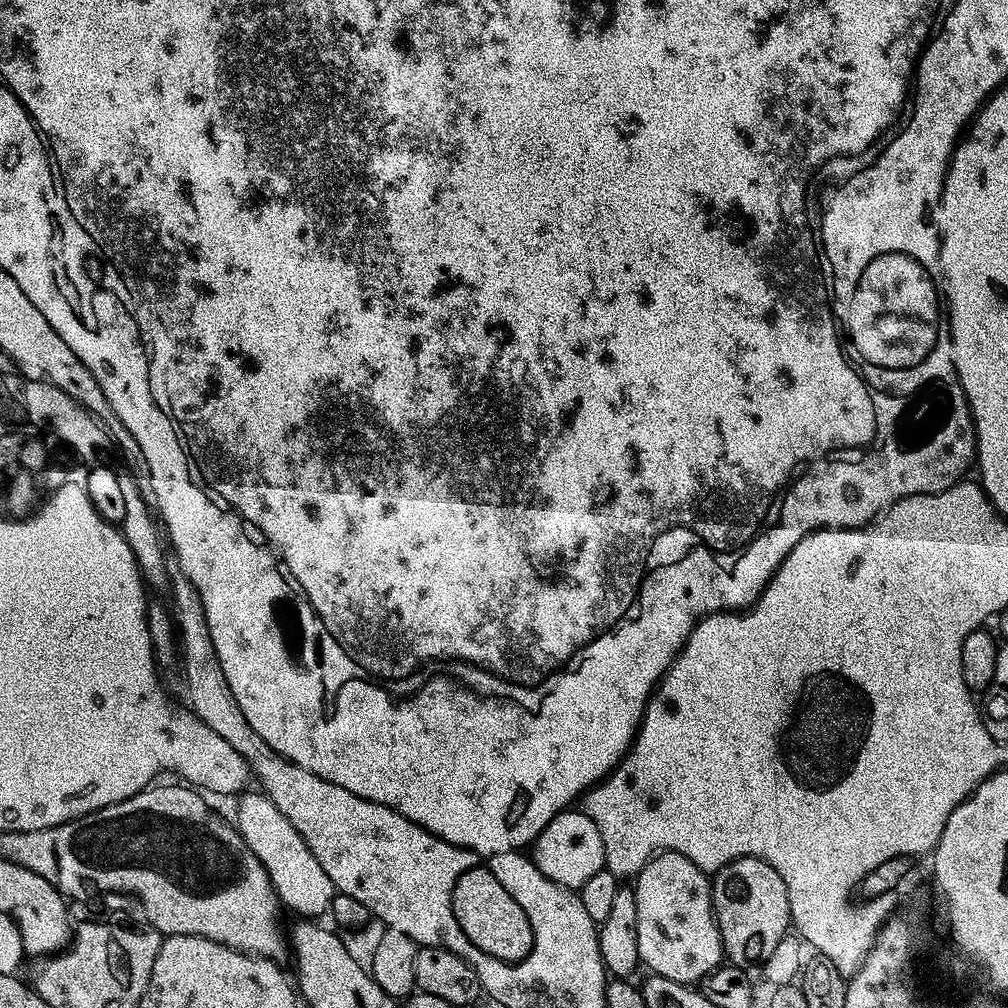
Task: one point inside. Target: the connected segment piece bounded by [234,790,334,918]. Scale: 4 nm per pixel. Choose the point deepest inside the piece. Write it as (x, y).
(302, 886)

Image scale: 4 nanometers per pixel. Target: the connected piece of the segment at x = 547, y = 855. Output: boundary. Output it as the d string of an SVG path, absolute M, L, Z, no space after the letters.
M565 810L555 816L541 832L536 835L530 848L530 858L538 870L555 884L564 888L579 890L594 874L605 871L602 834L598 826L582 810Z

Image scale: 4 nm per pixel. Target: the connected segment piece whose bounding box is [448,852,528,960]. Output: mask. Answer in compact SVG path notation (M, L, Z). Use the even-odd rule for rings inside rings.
M474 852L470 853L472 866L466 866L468 870L460 870L456 876L456 894L448 896L448 910L452 916L452 922L456 924L458 932L464 936L464 940L480 952L486 958L492 960L510 960L510 958L522 958L528 952L526 943L526 925L524 914L514 904L512 896L504 890L500 880L492 878L490 872L476 868Z

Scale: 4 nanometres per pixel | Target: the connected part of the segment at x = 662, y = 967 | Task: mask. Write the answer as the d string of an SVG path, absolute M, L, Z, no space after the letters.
M661 852L645 864L634 880L638 906L638 954L649 973L687 986L699 985L725 959L716 915L712 912L712 881L690 858Z

